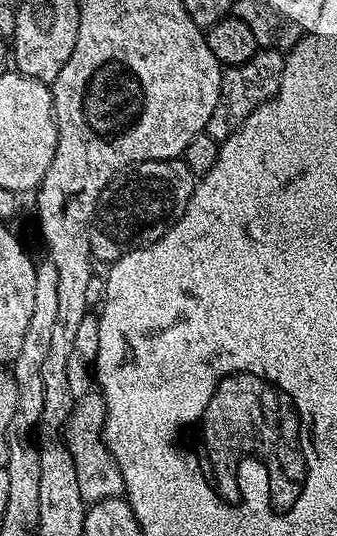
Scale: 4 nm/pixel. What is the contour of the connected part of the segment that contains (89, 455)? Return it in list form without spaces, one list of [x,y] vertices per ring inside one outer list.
[[[91,389],[86,395],[77,396],[74,408],[65,423],[64,440],[76,467],[80,496],[87,504],[99,503],[105,499],[117,499],[126,489],[124,477],[120,473],[120,465],[106,448],[105,429],[106,402],[101,390]]]

